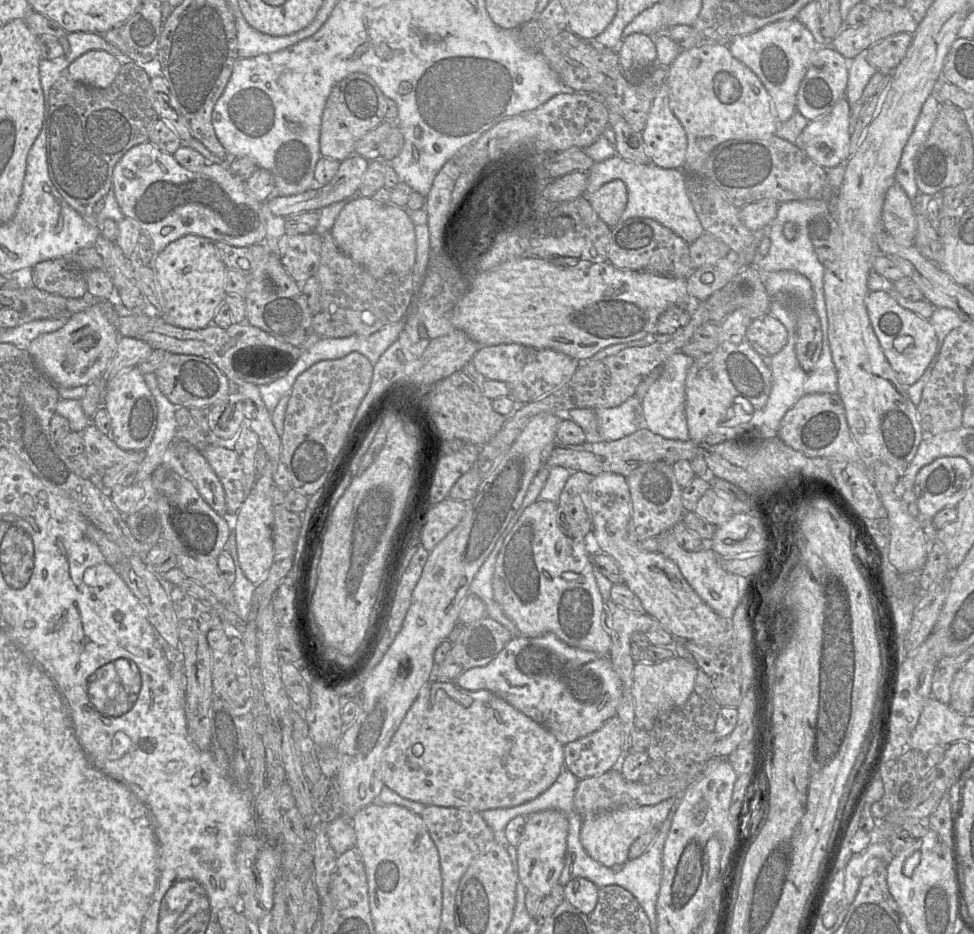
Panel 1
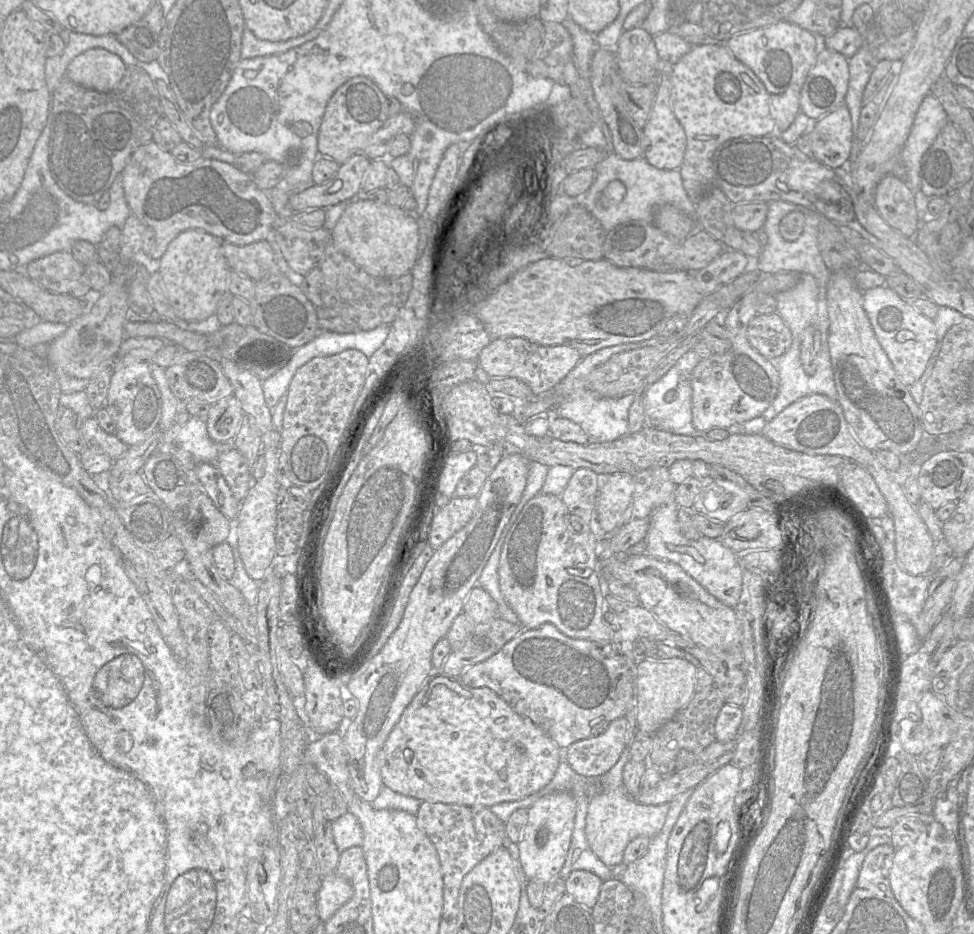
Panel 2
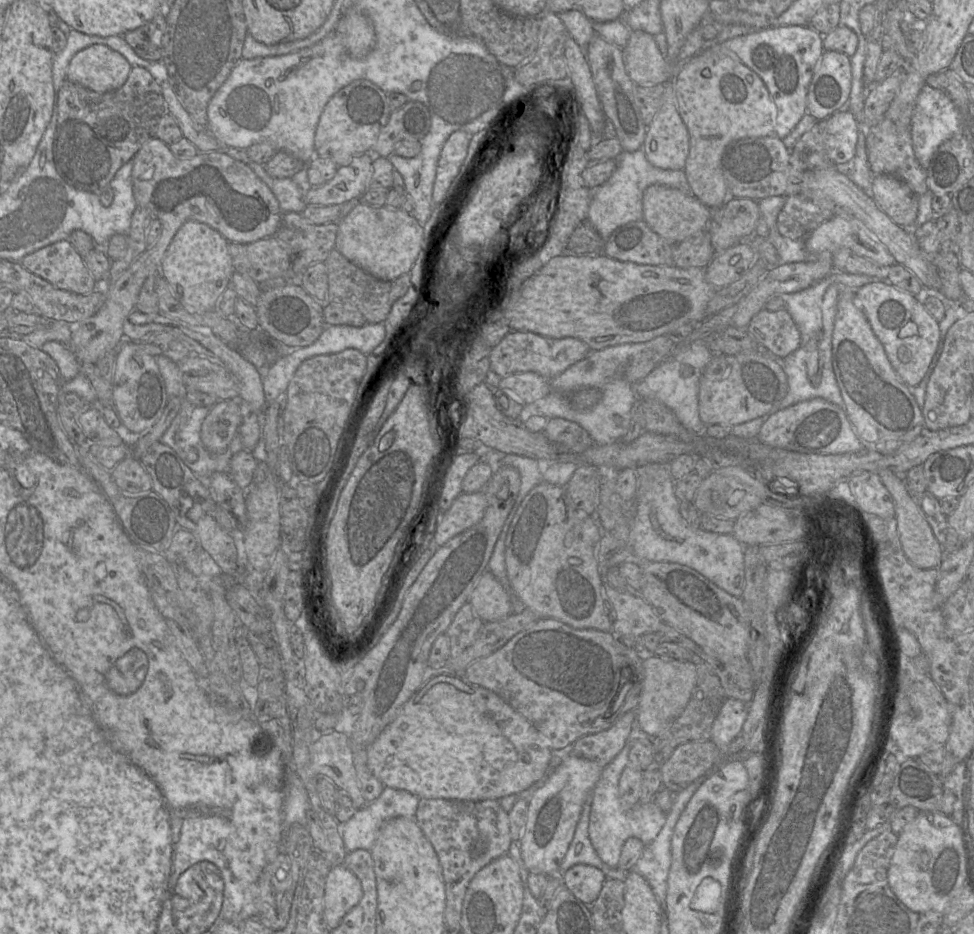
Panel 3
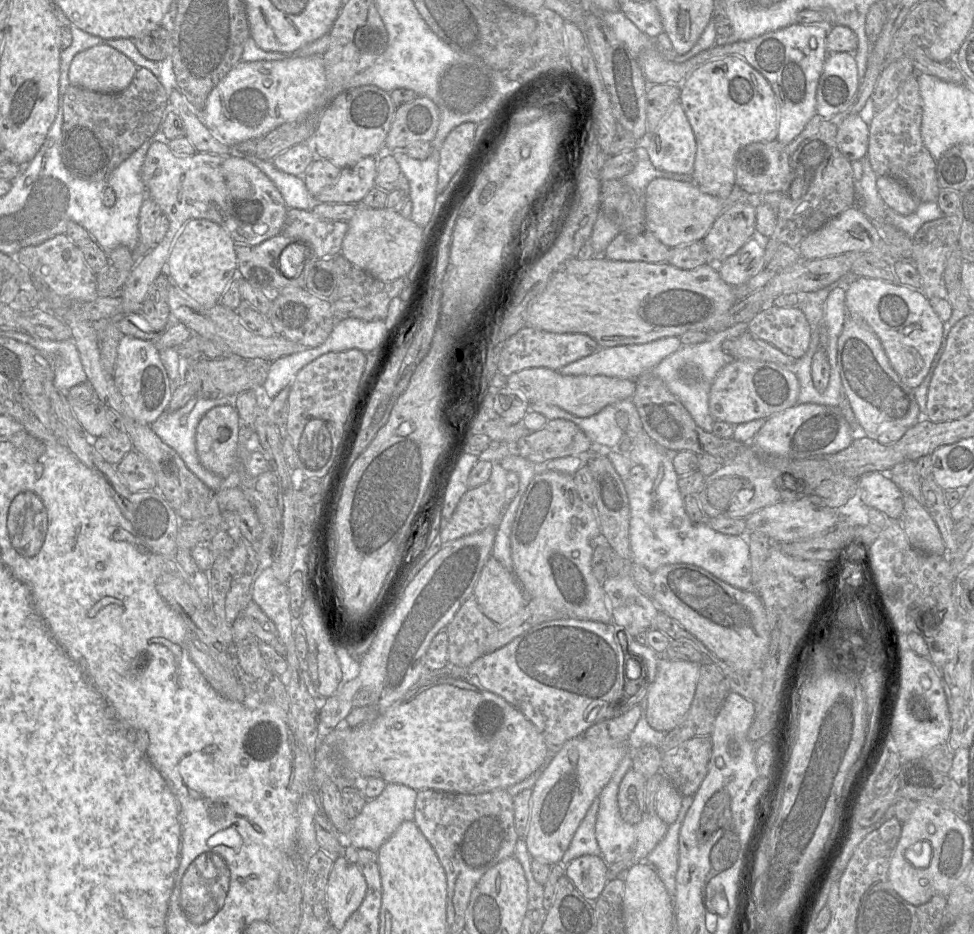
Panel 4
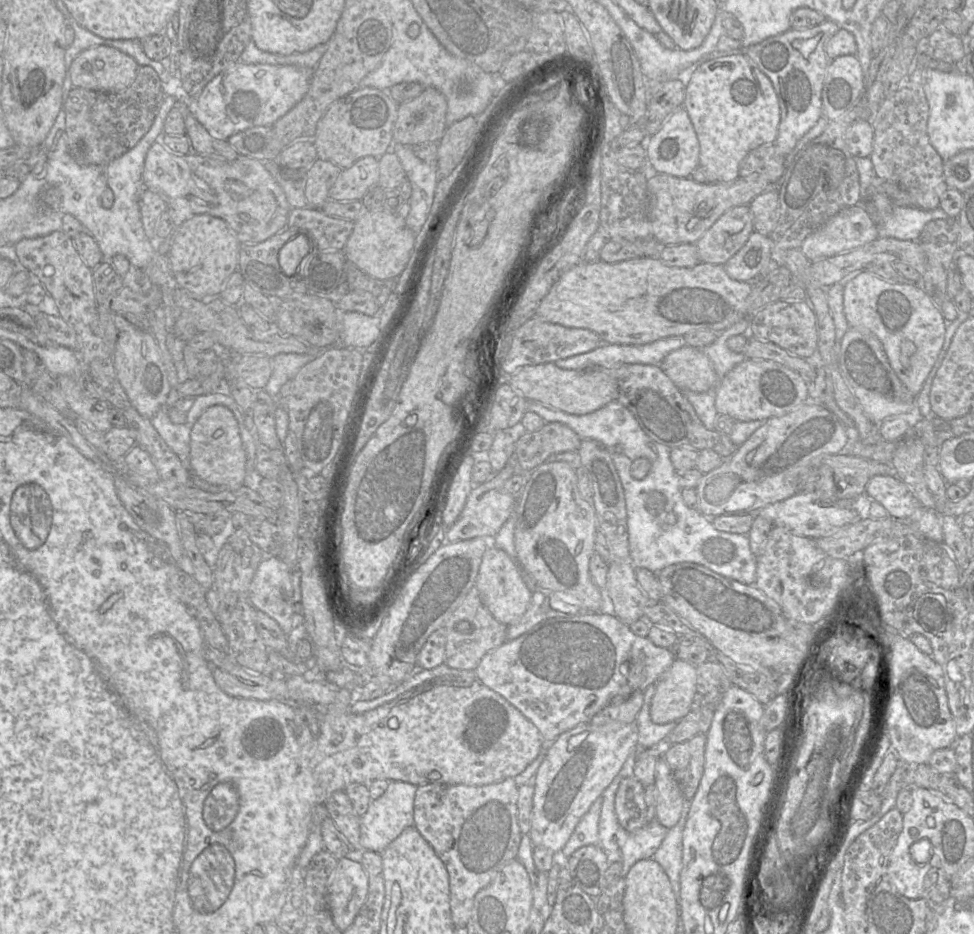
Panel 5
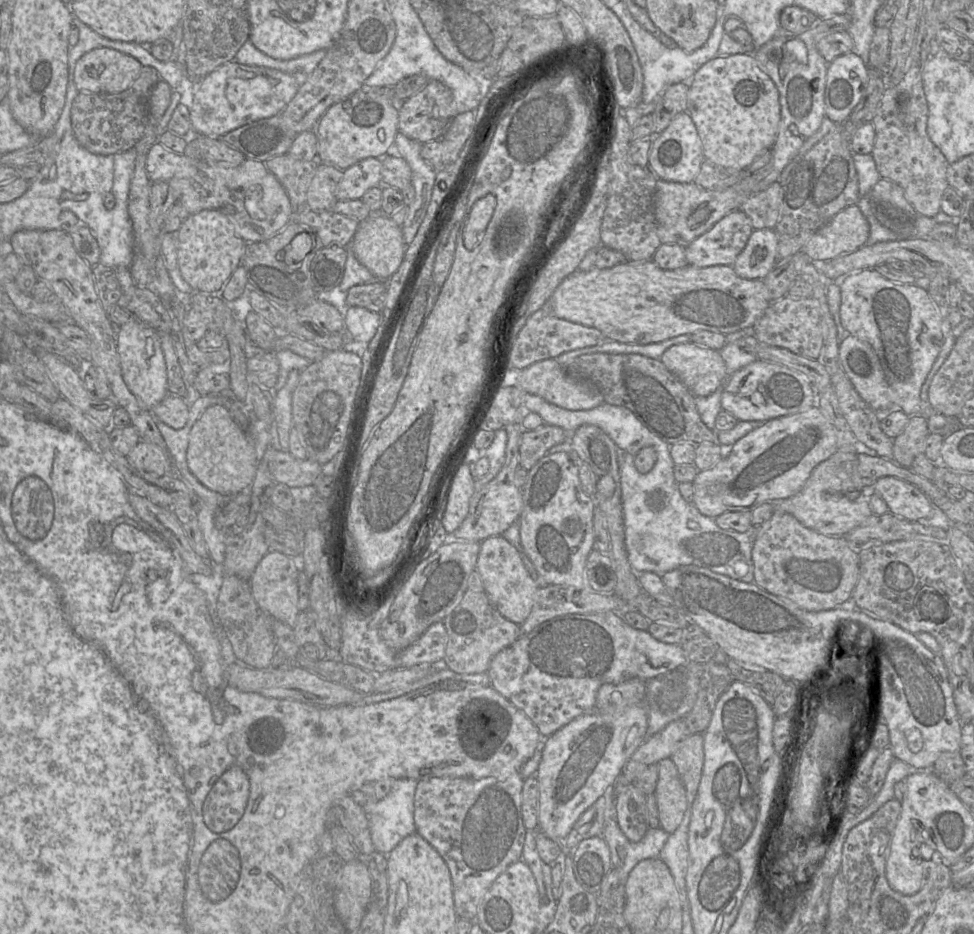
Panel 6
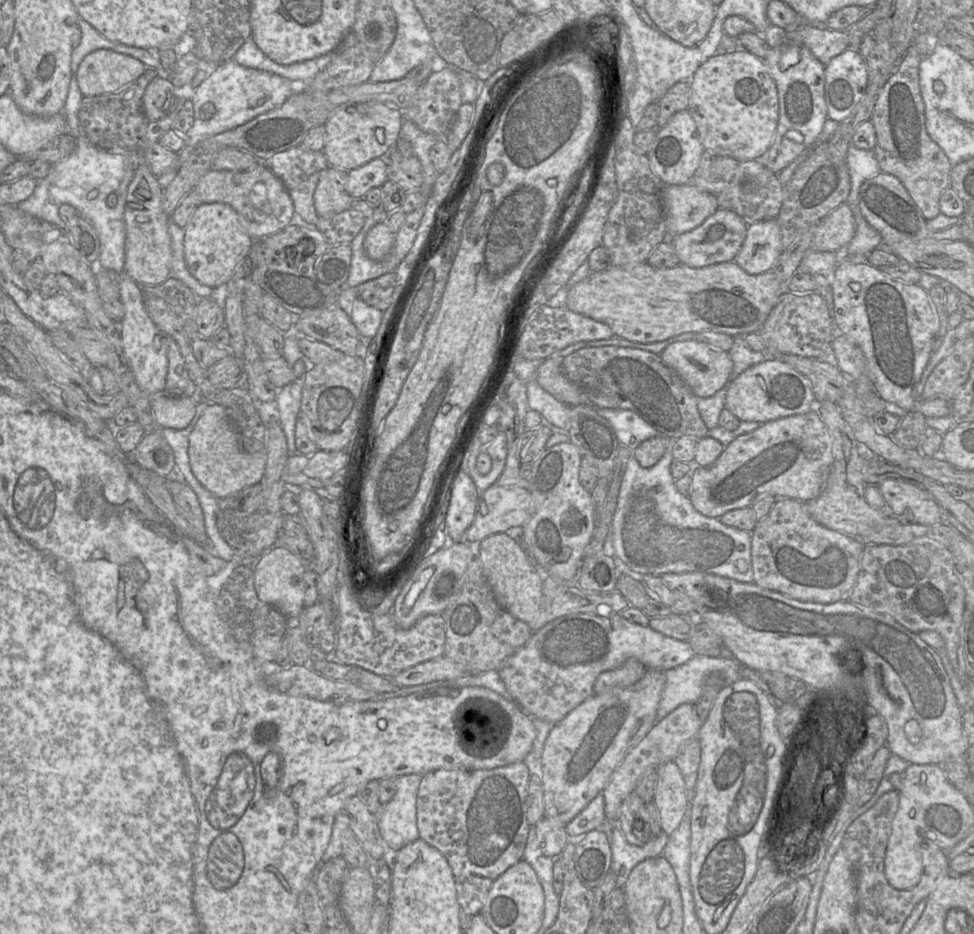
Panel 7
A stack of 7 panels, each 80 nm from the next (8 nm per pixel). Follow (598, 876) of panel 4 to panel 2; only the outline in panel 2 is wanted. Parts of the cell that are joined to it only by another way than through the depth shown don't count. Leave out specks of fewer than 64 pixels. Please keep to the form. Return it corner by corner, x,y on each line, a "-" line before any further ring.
575,870
565,880
566,893
587,909
596,904
603,881
594,873
586,870

